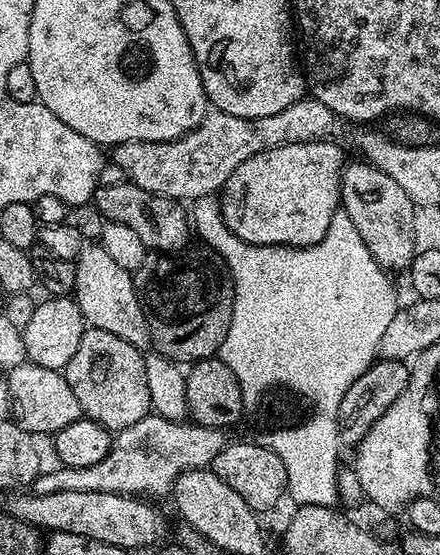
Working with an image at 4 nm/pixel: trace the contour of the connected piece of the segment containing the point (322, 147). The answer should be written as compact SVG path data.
M302 142L269 148L257 156L249 156L249 160L229 176L218 195L219 210L228 228L254 246L312 246L327 235L329 224L340 209L339 185L344 165L345 151L338 142Z

